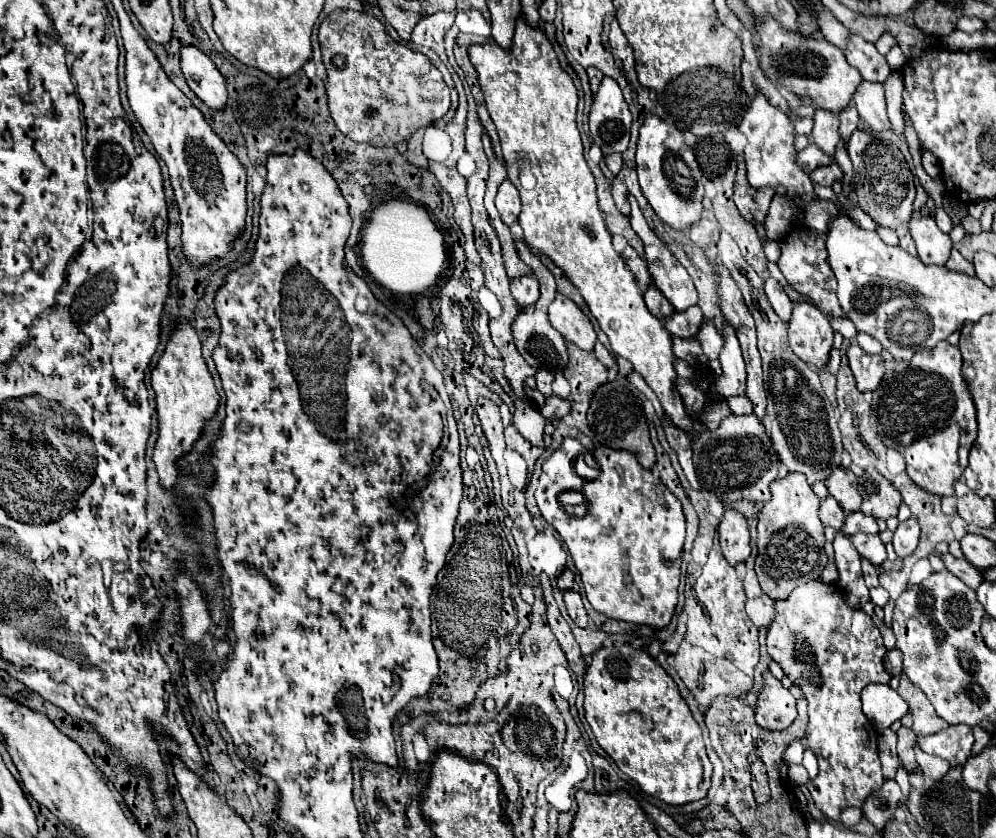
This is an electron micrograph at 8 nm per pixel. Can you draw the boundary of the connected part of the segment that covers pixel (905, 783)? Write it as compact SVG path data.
M900 764L897 774L895 776L896 782L899 784L902 794L904 796L903 802L906 803L906 798L910 792L910 782L909 782L909 775L908 772L903 768L903 765Z

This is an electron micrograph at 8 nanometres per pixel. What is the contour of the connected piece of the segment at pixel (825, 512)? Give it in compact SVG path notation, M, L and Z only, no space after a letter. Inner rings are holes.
M827 496L825 500L821 500L819 520L821 520L825 526L831 526L831 528L835 528L835 530L841 530L843 520L845 520L845 512L843 512L843 508L839 506L839 502L837 502L833 496Z

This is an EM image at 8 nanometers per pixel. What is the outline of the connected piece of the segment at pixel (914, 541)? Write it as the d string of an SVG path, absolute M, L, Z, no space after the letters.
M911 516L905 522L899 522L897 530L893 532L893 548L899 558L905 558L911 552L915 552L917 544L919 544L919 522L915 516Z

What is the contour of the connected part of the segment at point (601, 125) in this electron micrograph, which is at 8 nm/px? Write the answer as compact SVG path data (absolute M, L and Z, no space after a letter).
M603 78L597 94L593 96L589 112L589 130L593 142L603 150L603 154L625 152L629 144L631 112L623 100L621 88L615 80Z

